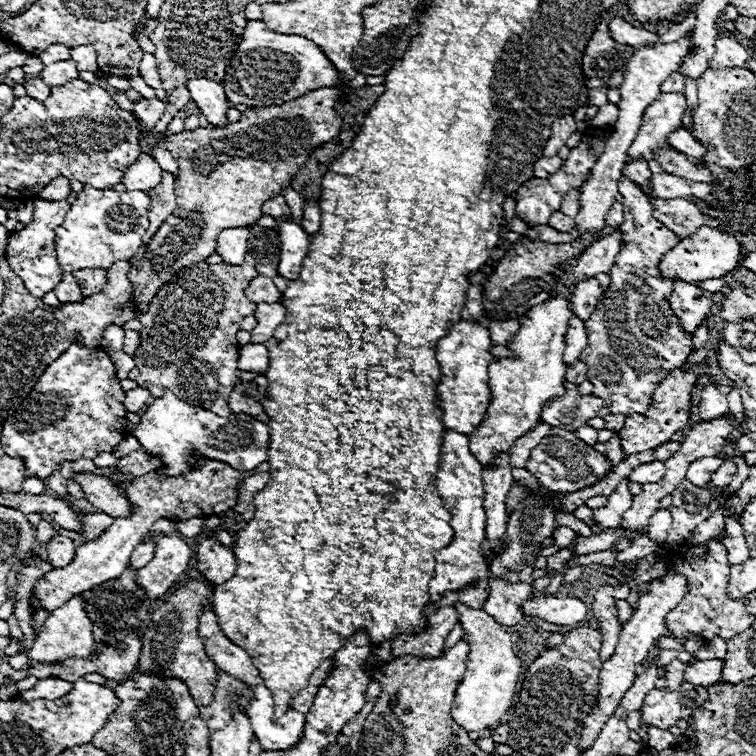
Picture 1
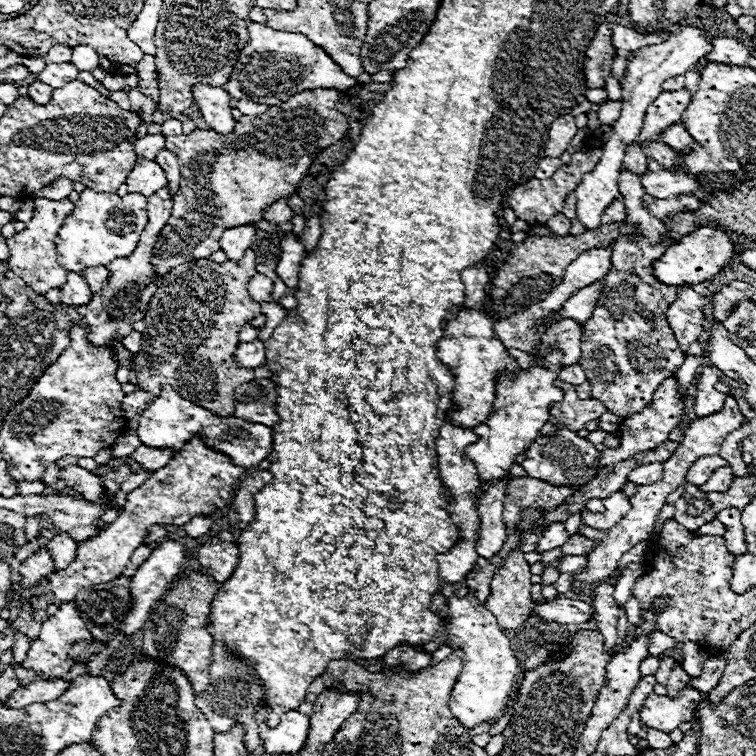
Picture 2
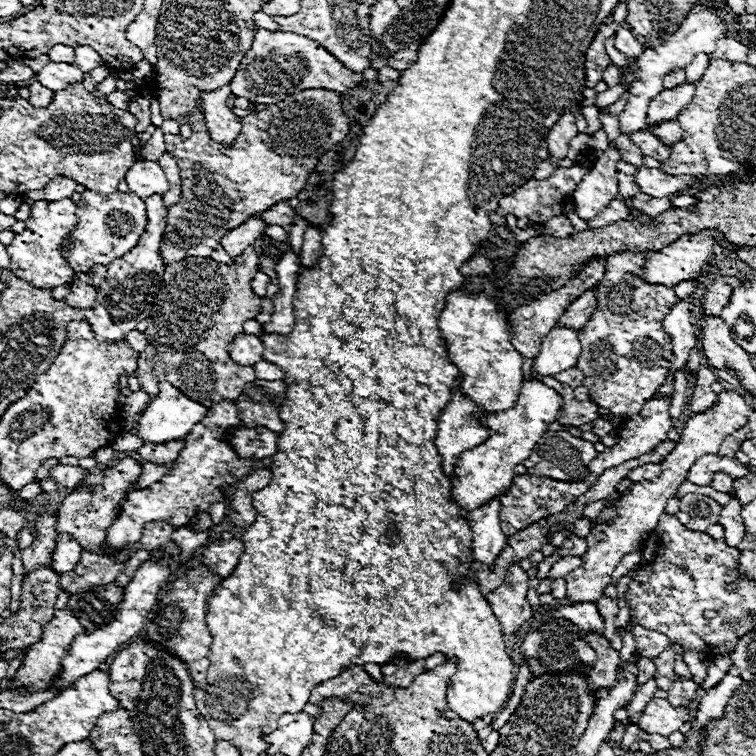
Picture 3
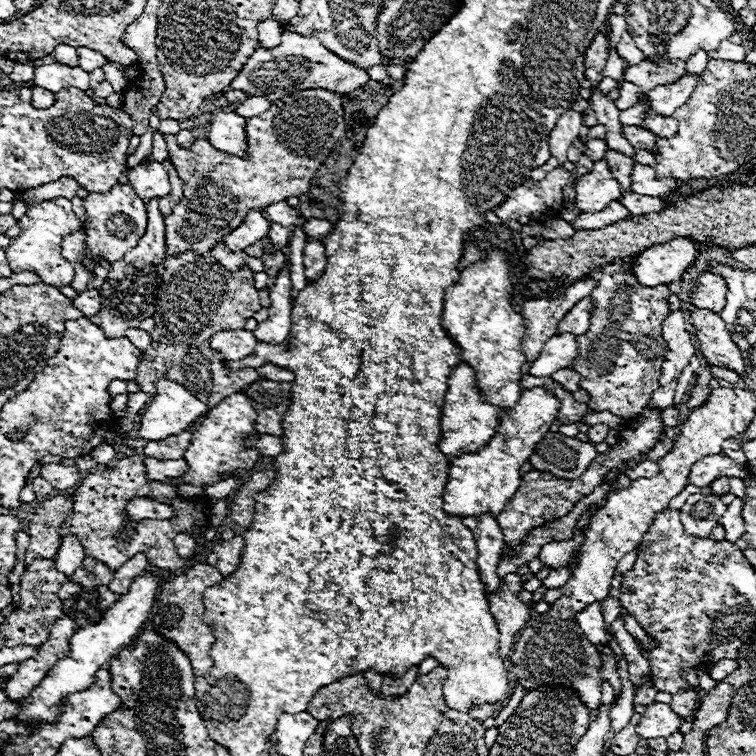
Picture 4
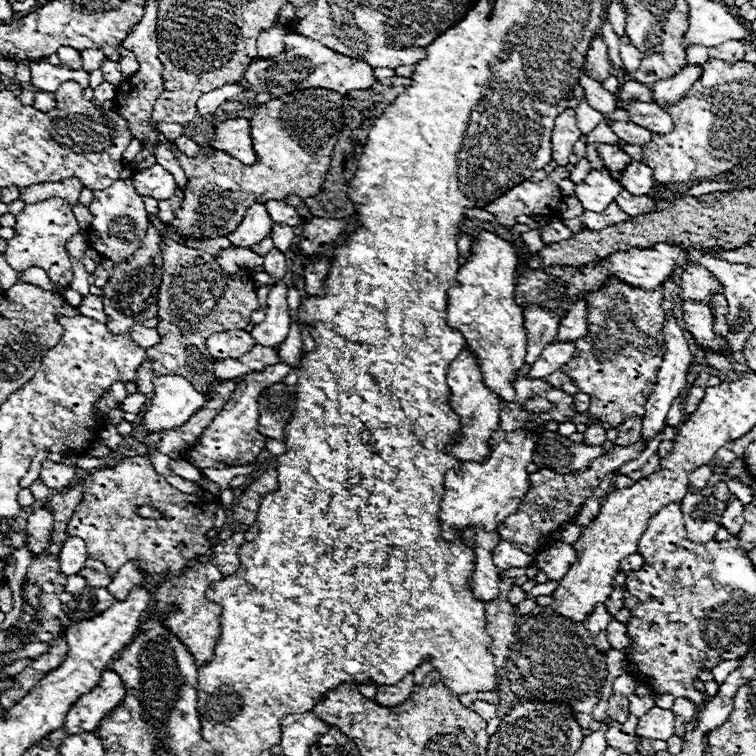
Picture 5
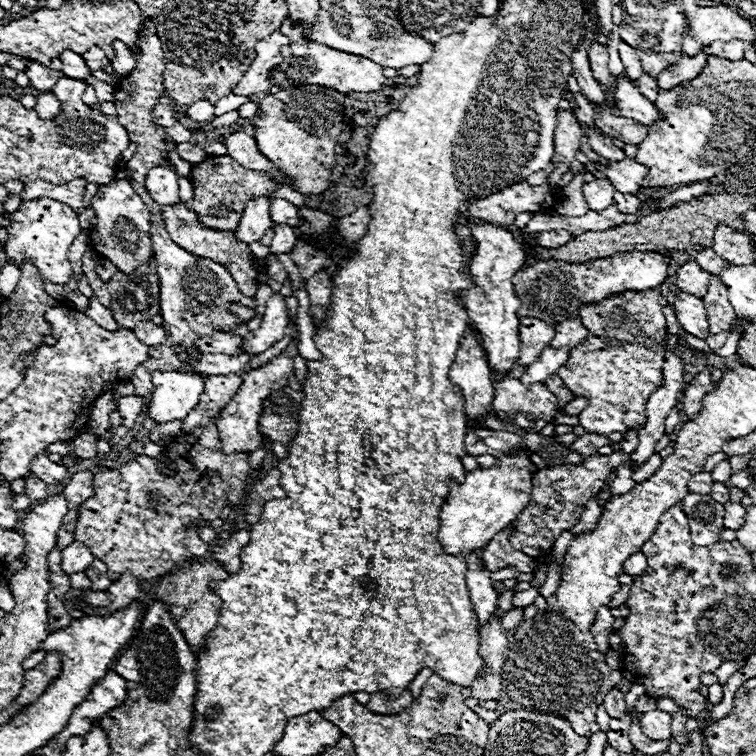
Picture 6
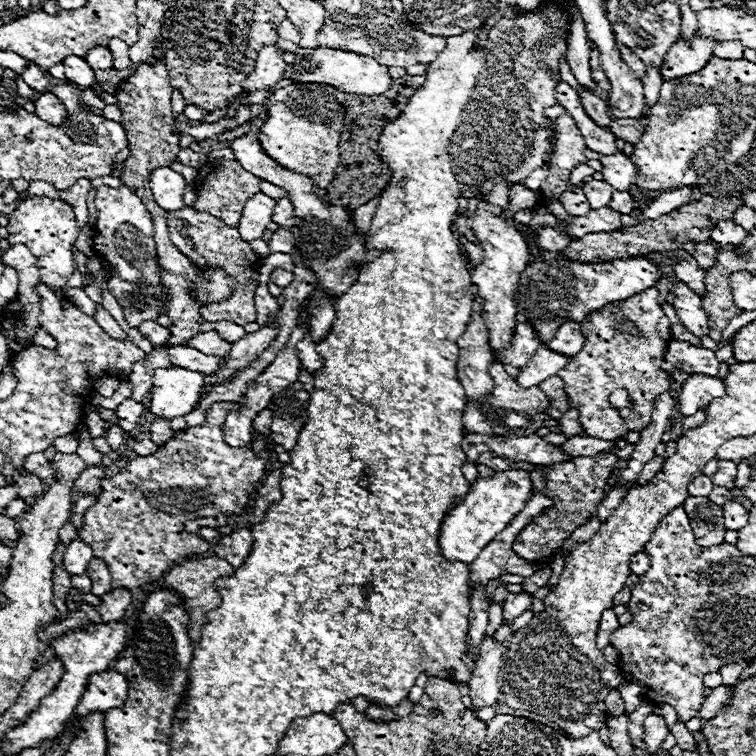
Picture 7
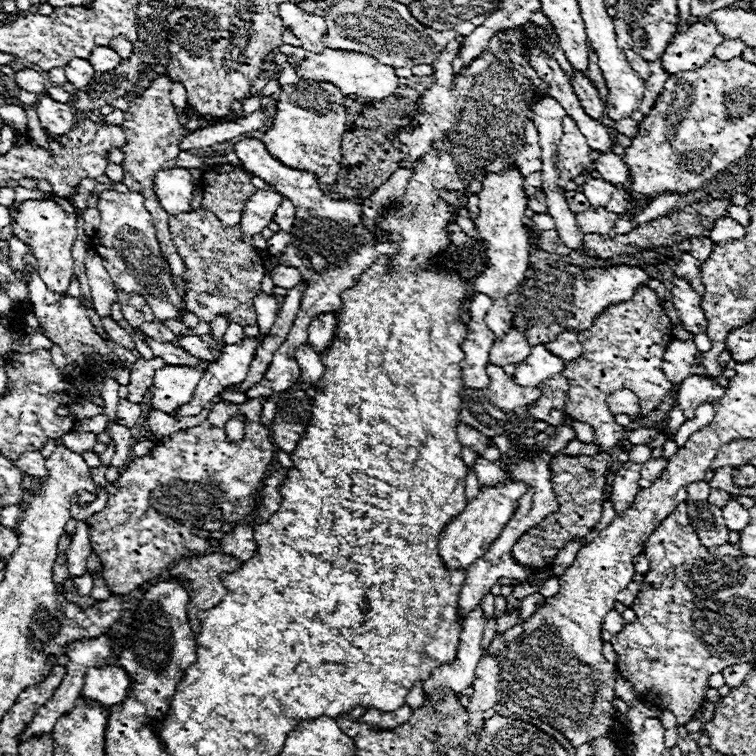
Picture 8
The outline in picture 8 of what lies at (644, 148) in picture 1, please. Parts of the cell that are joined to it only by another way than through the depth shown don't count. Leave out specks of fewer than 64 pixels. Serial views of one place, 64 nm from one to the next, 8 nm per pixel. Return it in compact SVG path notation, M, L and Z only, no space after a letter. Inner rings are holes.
M712 22L682 24L662 56L662 68L670 76L698 70L714 56L714 48L722 42L724 38L716 32Z

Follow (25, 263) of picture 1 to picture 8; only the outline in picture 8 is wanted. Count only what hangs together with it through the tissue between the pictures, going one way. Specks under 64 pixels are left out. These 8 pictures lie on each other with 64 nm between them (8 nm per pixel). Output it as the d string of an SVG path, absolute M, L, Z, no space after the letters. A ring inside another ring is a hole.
M46 198L46 200L26 200L20 204L14 220L12 220L12 234L24 244L30 246L32 254L38 260L38 274L44 284L58 294L66 294L70 278L74 274L74 260L72 260L72 246L78 238L76 228L76 208L66 198Z

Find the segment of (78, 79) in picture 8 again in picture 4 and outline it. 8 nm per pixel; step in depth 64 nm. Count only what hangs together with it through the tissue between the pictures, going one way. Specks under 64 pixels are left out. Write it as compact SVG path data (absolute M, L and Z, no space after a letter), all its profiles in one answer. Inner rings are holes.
M68 44L56 46L54 52L52 52L52 58L54 58L56 62L60 62L60 64L78 66L78 52L76 52L72 46L68 46Z

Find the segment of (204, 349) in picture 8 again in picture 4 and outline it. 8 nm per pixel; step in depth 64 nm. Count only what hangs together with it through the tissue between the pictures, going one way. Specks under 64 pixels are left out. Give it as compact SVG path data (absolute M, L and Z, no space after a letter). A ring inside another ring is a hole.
M236 330L236 332L218 332L212 336L212 348L220 350L226 360L242 360L246 356L252 356L258 340L248 330Z

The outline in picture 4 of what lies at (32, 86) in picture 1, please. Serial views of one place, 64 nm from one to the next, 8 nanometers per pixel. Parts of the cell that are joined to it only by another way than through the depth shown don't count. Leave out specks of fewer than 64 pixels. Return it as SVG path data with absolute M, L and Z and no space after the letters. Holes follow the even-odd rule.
M34 86L32 88L32 102L30 102L34 108L50 108L54 104L54 92L48 92L40 86Z

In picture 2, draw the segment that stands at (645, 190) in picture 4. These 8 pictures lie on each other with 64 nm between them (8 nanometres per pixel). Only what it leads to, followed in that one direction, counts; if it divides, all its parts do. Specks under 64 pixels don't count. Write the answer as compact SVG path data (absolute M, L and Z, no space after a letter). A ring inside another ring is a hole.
M668 170L648 172L640 176L640 182L646 194L654 198L676 198L684 194L696 194L702 188L694 178L688 178L686 174L674 174Z

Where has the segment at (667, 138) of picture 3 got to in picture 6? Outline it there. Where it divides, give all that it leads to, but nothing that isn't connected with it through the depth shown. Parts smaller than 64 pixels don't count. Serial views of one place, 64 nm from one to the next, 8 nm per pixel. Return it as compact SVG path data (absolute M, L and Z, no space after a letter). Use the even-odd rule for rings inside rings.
M616 76L616 90L614 90L614 106L620 108L624 118L636 120L644 126L654 124L656 120L664 120L660 116L660 110L652 102L648 102L636 86L632 86L632 80L628 76Z

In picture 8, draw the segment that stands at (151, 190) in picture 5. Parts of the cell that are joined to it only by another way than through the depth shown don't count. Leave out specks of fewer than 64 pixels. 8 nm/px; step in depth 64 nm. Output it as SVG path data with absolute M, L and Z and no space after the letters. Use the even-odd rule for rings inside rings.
M188 168L160 170L154 176L154 184L156 184L156 196L168 214L190 210L188 202L192 198L194 184L188 174Z

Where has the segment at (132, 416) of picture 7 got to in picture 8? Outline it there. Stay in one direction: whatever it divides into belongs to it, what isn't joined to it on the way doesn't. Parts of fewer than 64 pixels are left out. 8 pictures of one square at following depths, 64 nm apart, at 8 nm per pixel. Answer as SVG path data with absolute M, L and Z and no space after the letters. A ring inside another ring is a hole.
M120 400L118 402L118 412L116 416L120 420L124 420L128 426L134 426L138 422L138 418L142 416L142 406L140 404L132 404L128 400Z

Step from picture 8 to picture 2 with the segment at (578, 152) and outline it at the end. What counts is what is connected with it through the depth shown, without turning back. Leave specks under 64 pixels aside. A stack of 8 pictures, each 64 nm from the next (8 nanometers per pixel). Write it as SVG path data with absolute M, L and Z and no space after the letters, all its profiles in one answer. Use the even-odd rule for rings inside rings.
M566 114L566 116L556 118L554 124L550 126L548 144L546 144L546 148L544 148L544 154L550 156L550 158L558 158L558 156L566 150L570 138L572 138L576 132L578 132L578 128L576 128L576 124L574 124L574 116Z

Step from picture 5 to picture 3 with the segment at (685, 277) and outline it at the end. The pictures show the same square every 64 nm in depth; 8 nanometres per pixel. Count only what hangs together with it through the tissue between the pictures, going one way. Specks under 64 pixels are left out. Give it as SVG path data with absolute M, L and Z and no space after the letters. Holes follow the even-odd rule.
M720 276L718 280L714 280L706 294L704 294L704 300L702 300L702 306L706 308L706 314L710 316L720 316L720 312L724 310L724 306L728 304L732 296L732 286L730 286L730 280Z

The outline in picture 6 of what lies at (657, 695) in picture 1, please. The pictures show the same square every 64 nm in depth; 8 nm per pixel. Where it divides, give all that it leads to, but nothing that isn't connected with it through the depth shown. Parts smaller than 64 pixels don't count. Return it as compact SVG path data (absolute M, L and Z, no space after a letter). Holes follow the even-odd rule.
M662 710L645 713L640 719L640 728L650 740L670 740L672 738L672 716Z

